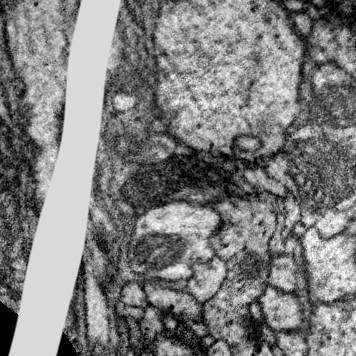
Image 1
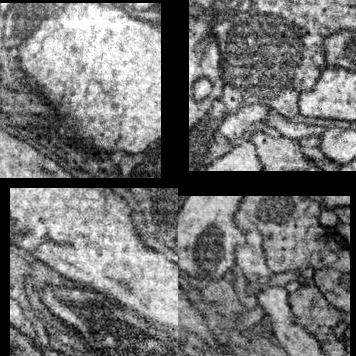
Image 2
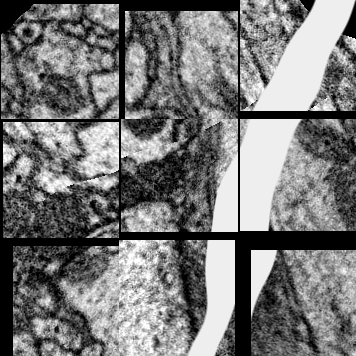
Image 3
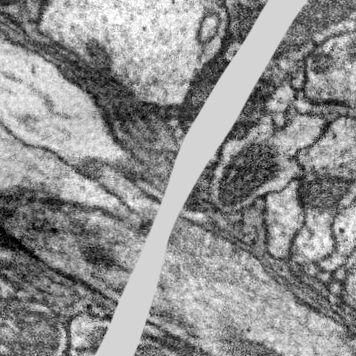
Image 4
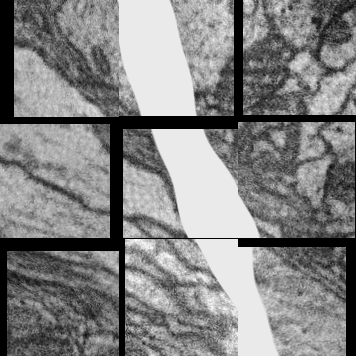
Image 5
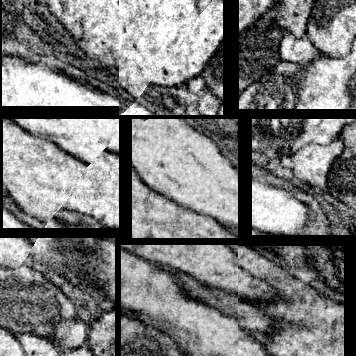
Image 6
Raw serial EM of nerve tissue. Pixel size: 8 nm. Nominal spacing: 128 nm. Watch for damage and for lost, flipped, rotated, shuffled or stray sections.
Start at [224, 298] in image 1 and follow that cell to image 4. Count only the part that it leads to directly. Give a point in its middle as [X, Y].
[334, 166]

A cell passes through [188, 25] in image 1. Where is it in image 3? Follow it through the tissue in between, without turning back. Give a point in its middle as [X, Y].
[125, 288]

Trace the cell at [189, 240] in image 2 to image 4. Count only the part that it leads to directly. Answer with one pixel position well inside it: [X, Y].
[260, 163]

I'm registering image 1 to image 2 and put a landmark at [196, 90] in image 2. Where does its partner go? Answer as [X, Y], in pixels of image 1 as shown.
[262, 136]

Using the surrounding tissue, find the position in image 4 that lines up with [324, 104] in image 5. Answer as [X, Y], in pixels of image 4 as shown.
[308, 126]

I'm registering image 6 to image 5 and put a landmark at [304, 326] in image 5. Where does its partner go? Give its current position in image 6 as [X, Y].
[279, 328]

